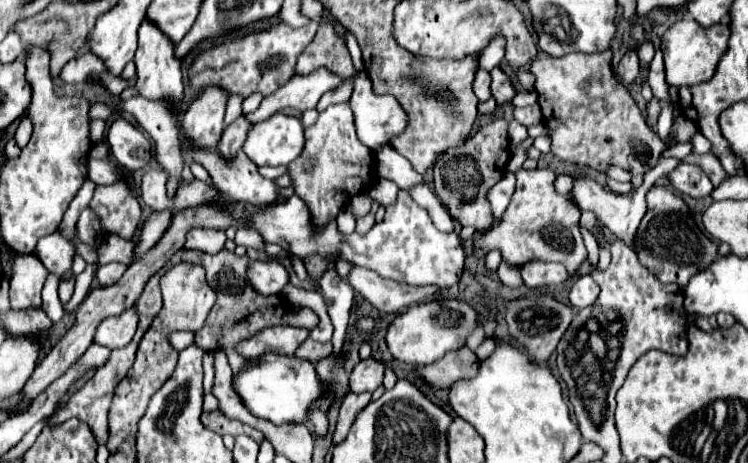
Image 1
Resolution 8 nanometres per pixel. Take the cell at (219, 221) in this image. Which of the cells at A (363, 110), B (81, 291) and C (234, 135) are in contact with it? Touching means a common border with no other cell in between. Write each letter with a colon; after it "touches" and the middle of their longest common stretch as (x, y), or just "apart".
A: apart
B: touches (82, 301)
C: apart

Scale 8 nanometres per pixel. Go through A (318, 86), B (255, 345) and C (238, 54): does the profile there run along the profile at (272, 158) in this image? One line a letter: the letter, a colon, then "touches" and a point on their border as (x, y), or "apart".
A: touches (270, 116)
B: apart
C: apart

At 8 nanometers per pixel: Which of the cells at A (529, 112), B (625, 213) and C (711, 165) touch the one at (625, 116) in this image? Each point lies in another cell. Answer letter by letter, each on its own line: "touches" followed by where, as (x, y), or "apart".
A: touches (540, 111)
B: touches (654, 166)
C: apart

